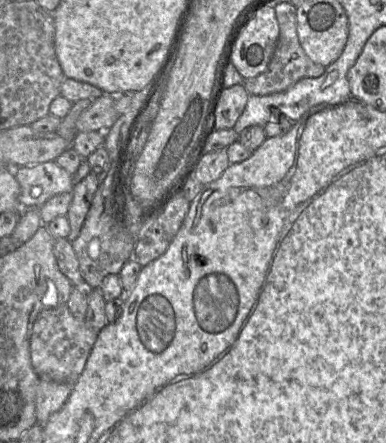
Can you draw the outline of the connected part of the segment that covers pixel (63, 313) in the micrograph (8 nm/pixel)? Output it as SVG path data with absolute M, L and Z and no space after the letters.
M67 304L40 312L30 338L31 363L40 379L74 385L82 374L99 332L77 319Z

